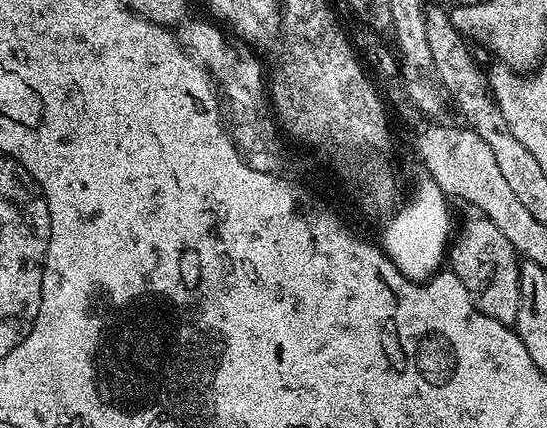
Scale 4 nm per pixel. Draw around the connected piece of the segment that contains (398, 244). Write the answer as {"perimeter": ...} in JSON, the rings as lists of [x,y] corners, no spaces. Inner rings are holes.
{"perimeter":[[[418,158],[405,159],[399,165],[399,175],[404,181],[413,181],[413,189],[409,200],[402,203],[392,212],[393,216],[383,231],[381,248],[387,258],[405,277],[420,283],[435,275],[447,250],[453,235],[451,217],[447,201],[448,196],[440,186],[439,180],[429,171],[426,164]]]}

